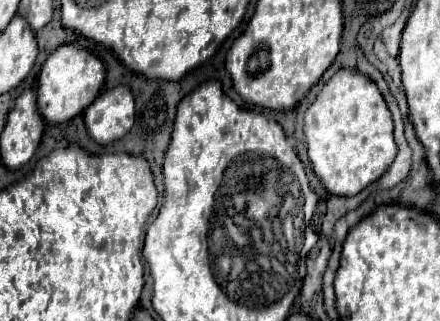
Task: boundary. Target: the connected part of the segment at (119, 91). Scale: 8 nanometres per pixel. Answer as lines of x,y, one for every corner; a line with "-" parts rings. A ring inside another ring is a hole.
125,85
107,89
85,109
87,131
101,145
121,139
131,129
133,121
135,103
131,89

